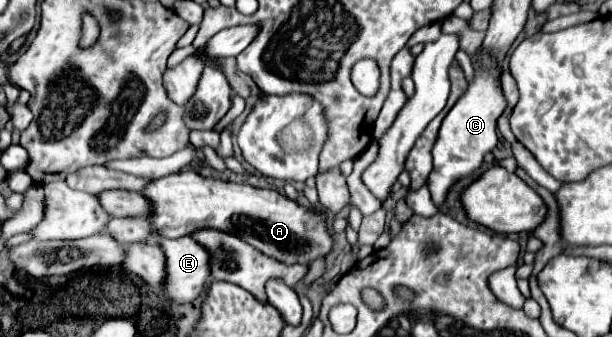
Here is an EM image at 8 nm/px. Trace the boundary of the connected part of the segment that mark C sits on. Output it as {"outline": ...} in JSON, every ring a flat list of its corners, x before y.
{"outline":[[481,49,477,51,477,55,479,55,479,61,485,71,475,71,473,83,469,85,465,95,453,105,453,109,443,119,437,143,433,145,433,171,429,175,427,185,429,185,431,199,437,209,441,209,445,205,449,189,461,177,477,171,483,163,483,157,489,151,493,151,497,145,497,119,507,105,501,89,497,87,497,77,501,75,501,71,487,55,483,55]]}

